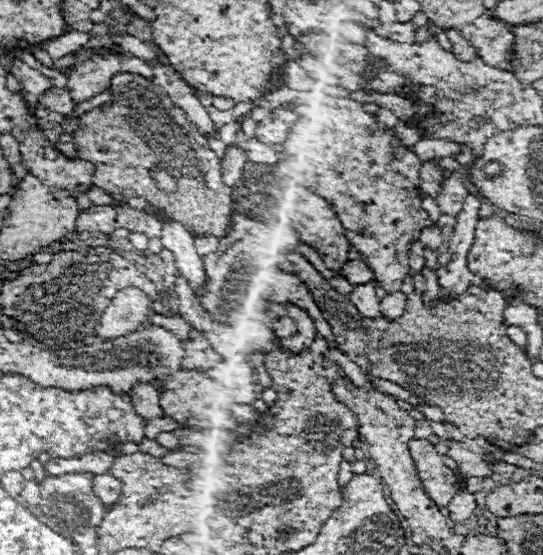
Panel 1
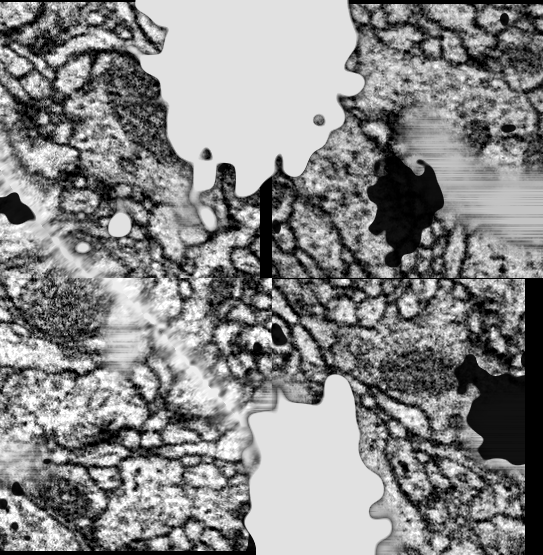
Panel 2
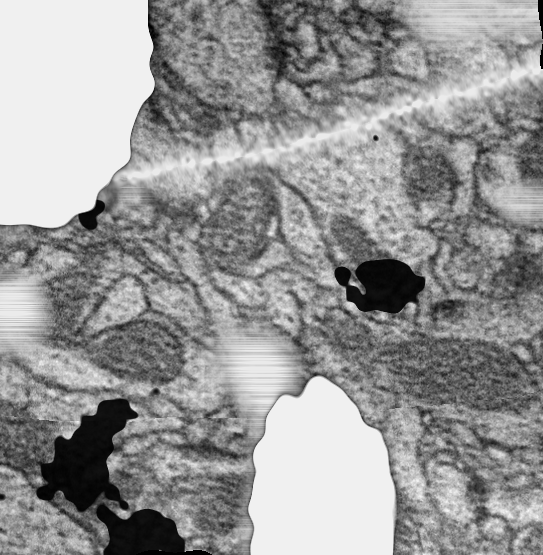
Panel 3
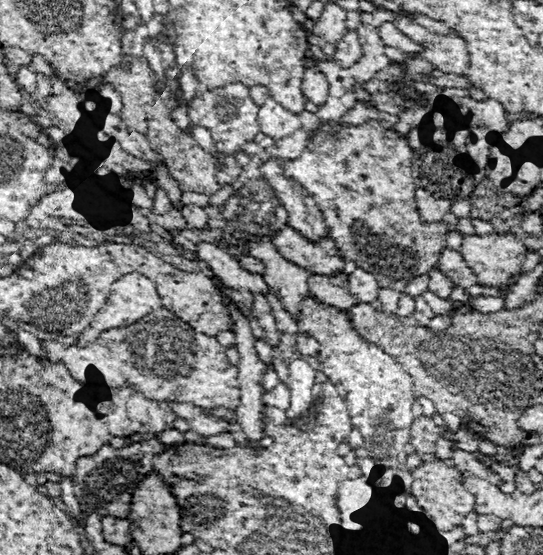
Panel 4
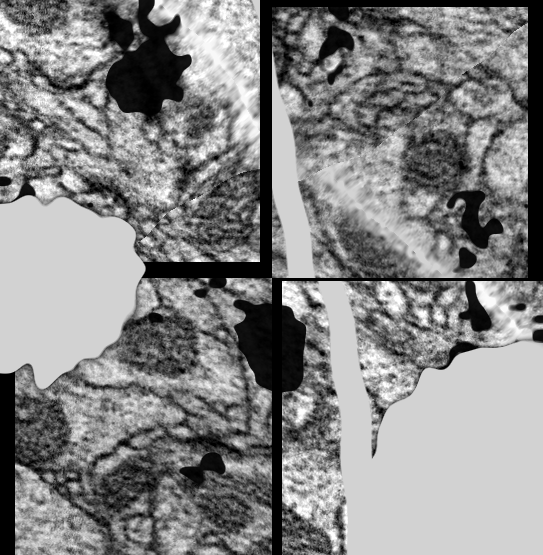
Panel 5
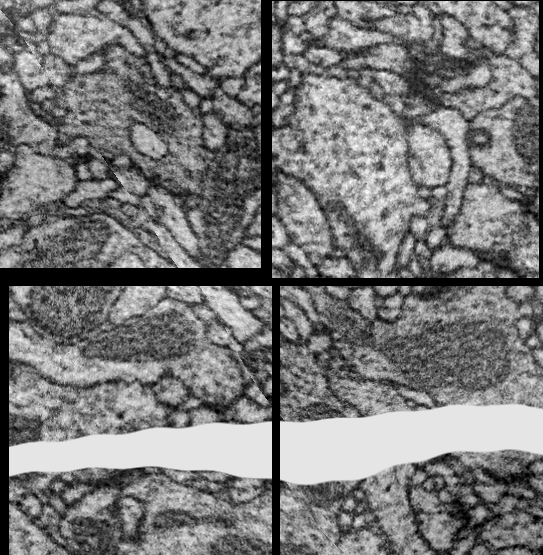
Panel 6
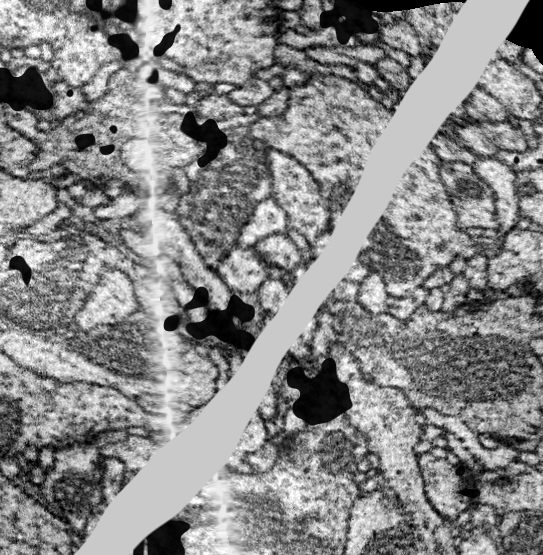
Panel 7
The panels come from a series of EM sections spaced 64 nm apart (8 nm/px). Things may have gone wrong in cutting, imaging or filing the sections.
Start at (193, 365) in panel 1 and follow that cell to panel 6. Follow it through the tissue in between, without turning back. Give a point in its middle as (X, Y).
(219, 335)

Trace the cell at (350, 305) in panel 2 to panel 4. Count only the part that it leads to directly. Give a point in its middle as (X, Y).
(362, 285)

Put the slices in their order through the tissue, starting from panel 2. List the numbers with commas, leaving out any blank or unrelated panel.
2, 1, 6, 7, 3, 5, 4

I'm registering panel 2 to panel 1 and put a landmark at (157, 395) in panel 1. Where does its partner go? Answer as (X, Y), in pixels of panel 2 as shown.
(164, 386)

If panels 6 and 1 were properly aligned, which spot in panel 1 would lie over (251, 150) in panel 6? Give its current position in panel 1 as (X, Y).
(268, 186)

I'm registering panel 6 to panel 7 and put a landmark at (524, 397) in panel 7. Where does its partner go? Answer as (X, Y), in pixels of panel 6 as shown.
(517, 387)

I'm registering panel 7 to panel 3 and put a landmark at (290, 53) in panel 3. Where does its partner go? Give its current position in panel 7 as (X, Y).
(291, 18)

